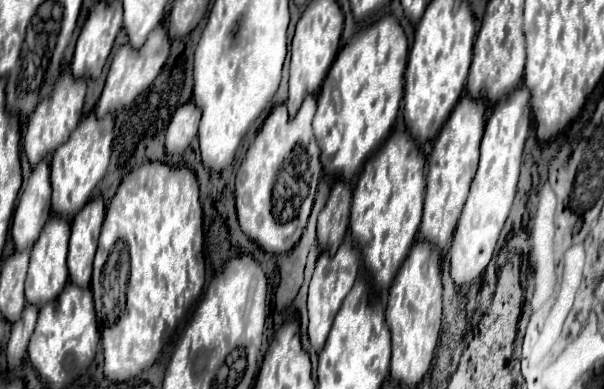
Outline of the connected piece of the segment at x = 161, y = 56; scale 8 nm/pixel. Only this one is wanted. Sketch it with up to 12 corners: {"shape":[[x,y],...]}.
{"shape":[[160,24],[140,50],[122,46],[96,106],[102,120],[130,106],[166,64]]}

